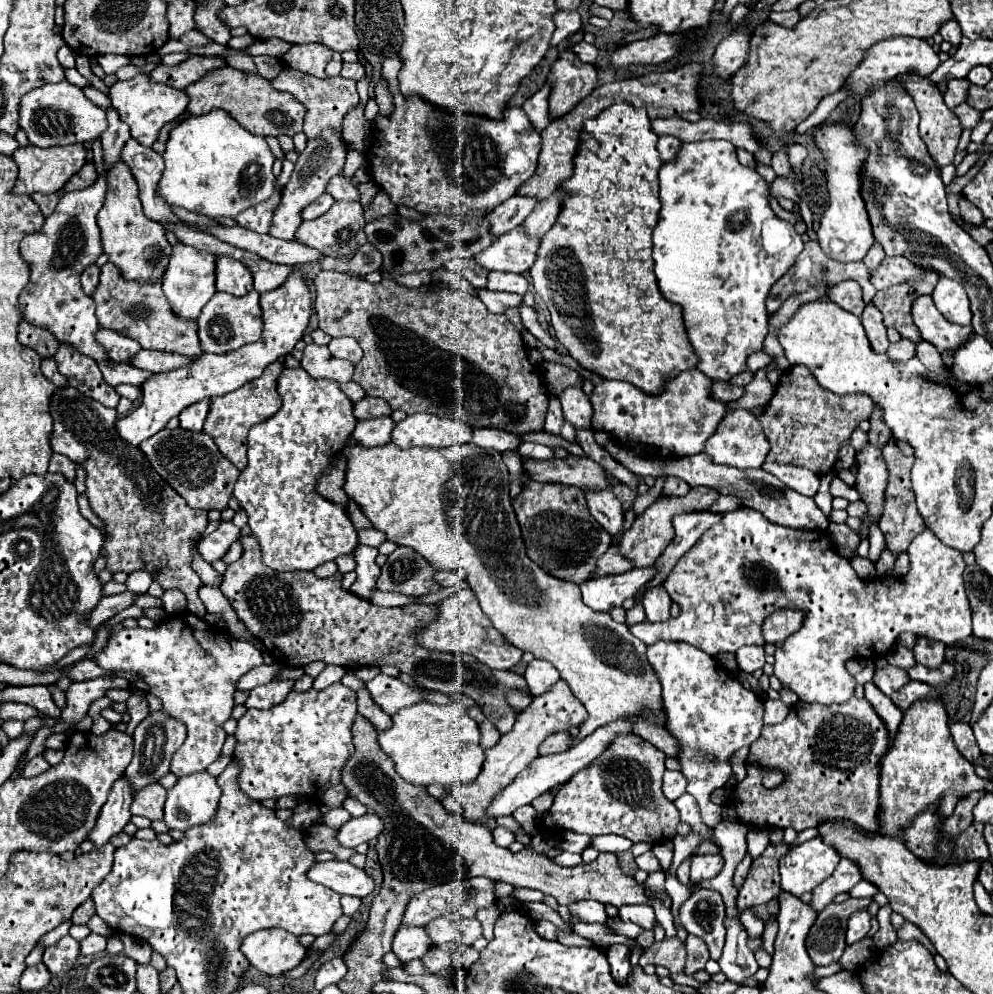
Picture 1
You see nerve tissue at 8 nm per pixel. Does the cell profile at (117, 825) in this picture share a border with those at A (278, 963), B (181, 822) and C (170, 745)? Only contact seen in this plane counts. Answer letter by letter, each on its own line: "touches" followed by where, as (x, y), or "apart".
A: apart
B: apart
C: touches (128, 783)

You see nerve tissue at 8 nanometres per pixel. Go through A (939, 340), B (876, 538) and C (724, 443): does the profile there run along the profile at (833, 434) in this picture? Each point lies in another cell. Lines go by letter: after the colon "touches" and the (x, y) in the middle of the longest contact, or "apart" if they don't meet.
A: apart
B: apart
C: touches (765, 437)

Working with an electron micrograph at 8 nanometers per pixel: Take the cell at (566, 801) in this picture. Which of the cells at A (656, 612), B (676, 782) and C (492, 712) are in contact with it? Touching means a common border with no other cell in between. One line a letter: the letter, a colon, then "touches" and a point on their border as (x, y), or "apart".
A: apart
B: touches (662, 786)
C: apart

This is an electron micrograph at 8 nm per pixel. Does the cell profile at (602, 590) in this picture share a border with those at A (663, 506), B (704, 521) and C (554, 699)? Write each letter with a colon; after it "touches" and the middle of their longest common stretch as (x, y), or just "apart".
A: touches (645, 565)
B: touches (656, 575)
C: apart

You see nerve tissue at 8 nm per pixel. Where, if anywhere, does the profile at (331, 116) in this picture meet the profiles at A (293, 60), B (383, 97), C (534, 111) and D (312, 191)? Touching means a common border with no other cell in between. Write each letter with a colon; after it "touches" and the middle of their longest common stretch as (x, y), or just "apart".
A: touches (304, 72)
B: apart
C: apart
D: touches (323, 131)

